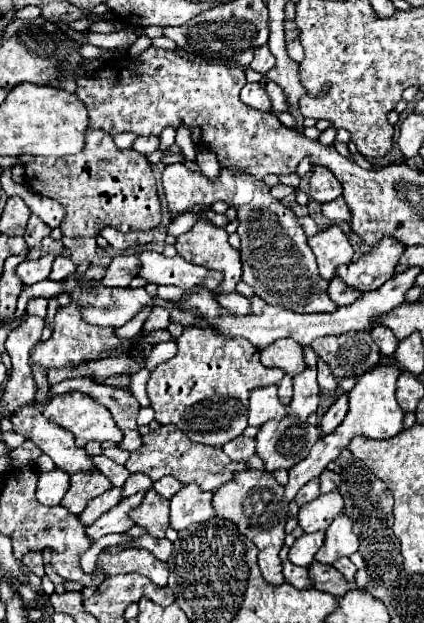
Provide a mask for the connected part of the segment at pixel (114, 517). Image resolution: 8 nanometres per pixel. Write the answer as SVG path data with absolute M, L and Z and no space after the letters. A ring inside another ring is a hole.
M138 491L136 495L132 495L128 499L122 499L122 503L118 503L116 507L106 511L96 523L86 527L86 535L90 535L90 539L98 539L102 535L124 533L130 527L134 527L134 523L128 517L128 513L130 513L130 509L134 509L134 507L138 507L142 503L142 497L144 497L144 493Z

